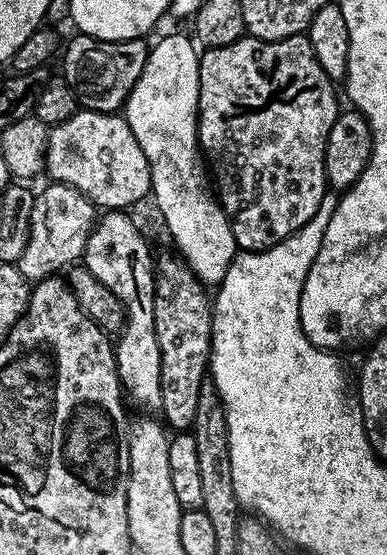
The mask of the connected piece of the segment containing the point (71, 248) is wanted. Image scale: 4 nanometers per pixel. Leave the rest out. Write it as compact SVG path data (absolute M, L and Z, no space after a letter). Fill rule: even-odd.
M51 182L49 186L35 194L26 246L16 264L27 281L57 276L61 267L66 269L77 264L85 256L88 237L94 231L96 208L93 201L67 183Z

